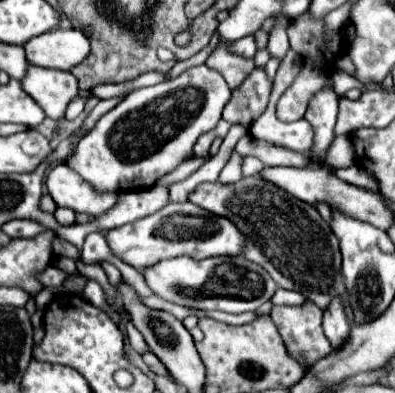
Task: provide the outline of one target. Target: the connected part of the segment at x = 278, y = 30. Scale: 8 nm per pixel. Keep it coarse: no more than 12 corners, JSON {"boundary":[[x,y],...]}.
{"boundary":[[276,16],[276,28],[270,34],[268,52],[284,60],[290,50],[286,16]]}

